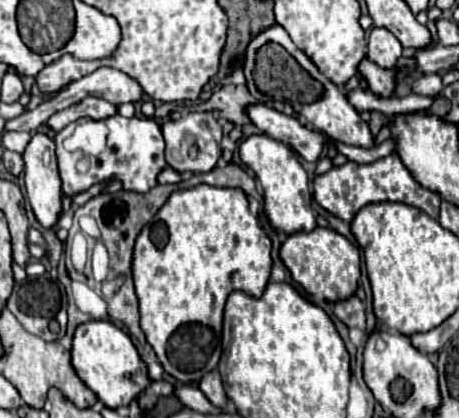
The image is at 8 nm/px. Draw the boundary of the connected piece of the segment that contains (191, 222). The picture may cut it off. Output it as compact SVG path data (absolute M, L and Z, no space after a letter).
M197 185L191 189L181 189L175 191L167 203L157 211L157 215L151 219L151 223L141 231L135 243L135 253L133 253L133 279L135 279L135 291L139 297L139 309L141 309L141 329L147 335L147 343L153 347L157 353L159 363L163 365L165 373L177 379L183 385L195 385L199 379L213 371L219 363L221 357L221 319L223 319L223 307L227 301L227 295L231 291L245 291L251 297L261 297L265 293L265 287L269 283L271 275L271 239L259 225L259 219L249 211L249 201L247 195L241 189L223 189L223 187L209 187L209 185Z

